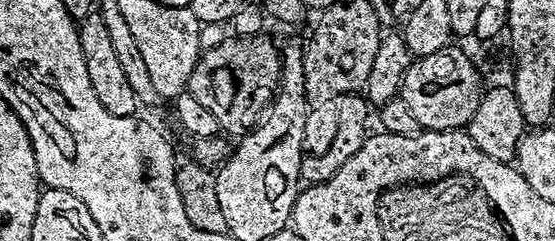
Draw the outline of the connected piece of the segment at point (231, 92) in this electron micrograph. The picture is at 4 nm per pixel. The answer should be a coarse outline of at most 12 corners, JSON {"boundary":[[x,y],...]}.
{"boundary":[[262,33],[206,46],[191,97],[240,137],[268,112],[283,55]]}

